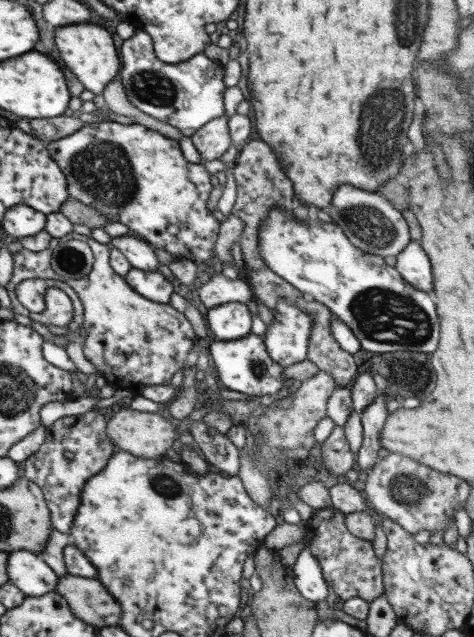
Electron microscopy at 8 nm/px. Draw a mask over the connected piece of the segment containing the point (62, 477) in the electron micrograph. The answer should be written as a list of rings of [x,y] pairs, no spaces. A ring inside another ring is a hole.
[[[94,410],[82,414],[60,417],[45,426],[41,447],[22,463],[22,475],[35,483],[43,494],[49,511],[50,523],[59,532],[68,534],[80,503],[82,486],[87,479],[98,473],[106,460],[117,450],[105,434],[106,418]],[[64,451],[72,453],[72,460],[64,458]]]

